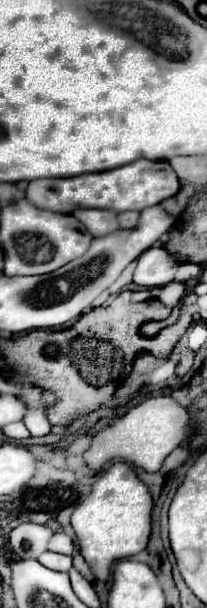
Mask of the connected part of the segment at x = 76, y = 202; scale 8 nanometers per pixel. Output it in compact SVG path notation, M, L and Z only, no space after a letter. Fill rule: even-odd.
M138 159L130 165L102 173L86 173L68 179L34 179L28 183L26 199L38 209L48 209L54 213L72 213L76 209L114 209L120 213L142 211L158 205L160 201L174 197L178 191L180 183L168 161Z

